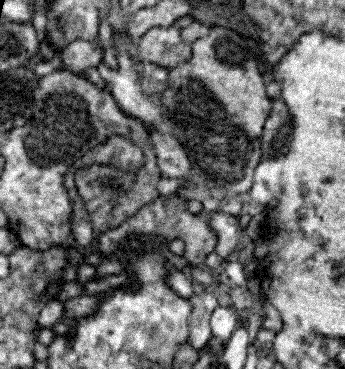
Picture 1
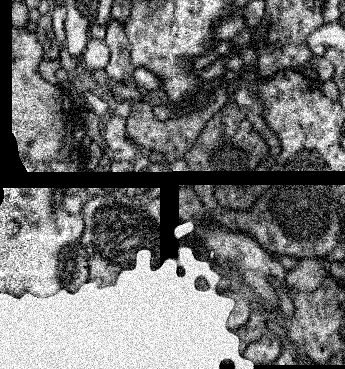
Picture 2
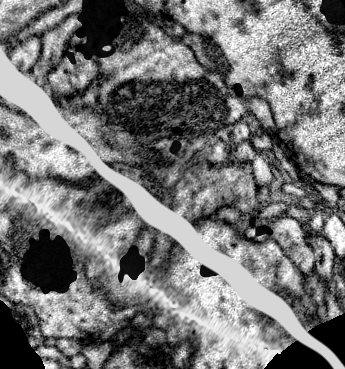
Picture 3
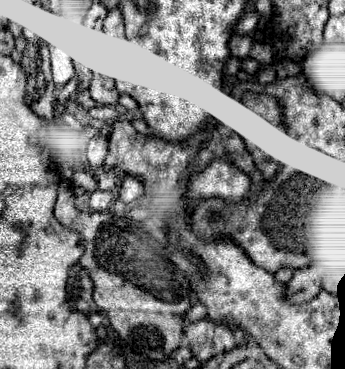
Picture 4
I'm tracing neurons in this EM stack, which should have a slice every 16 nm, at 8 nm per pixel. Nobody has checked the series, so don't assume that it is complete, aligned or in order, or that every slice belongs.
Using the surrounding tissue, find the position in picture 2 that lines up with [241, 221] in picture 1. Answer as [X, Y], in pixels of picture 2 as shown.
[107, 156]

